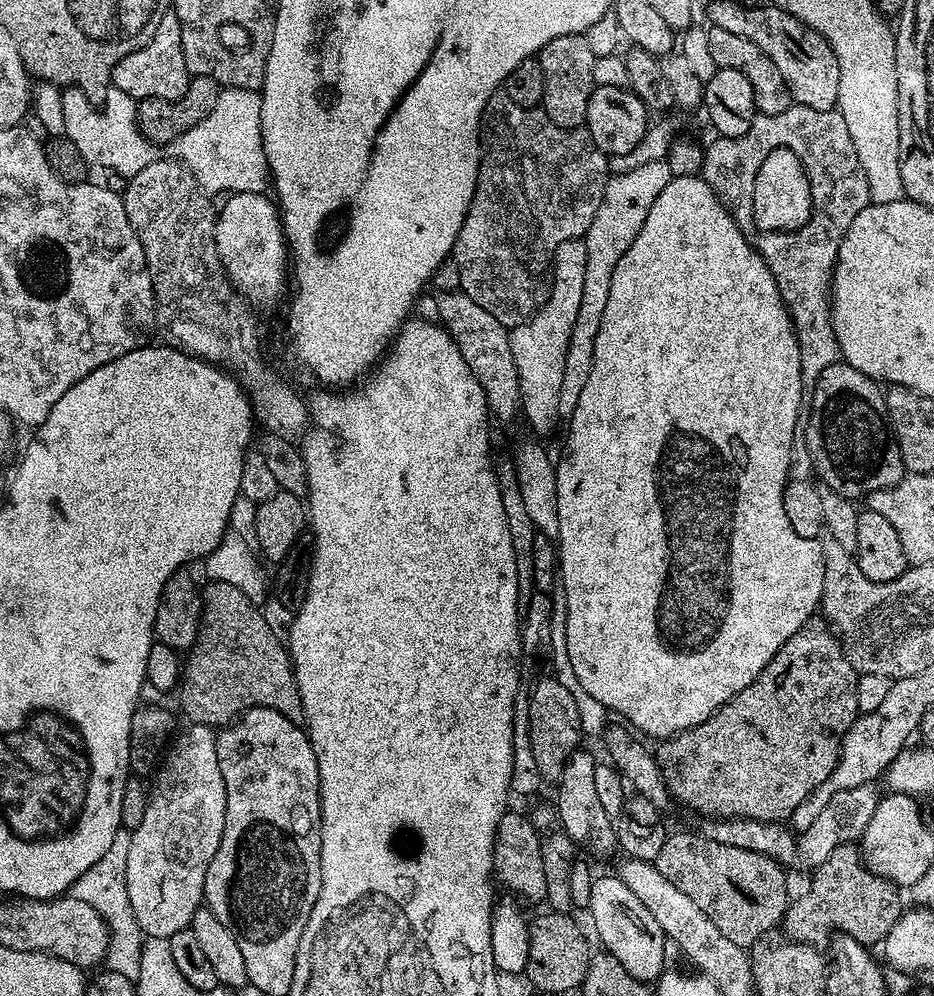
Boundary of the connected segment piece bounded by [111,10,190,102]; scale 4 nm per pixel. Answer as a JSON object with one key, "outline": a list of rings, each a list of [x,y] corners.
{"outline":[[[169,10],[158,23],[150,42],[126,54],[126,58],[122,58],[118,66],[114,66],[111,87],[122,90],[122,94],[130,94],[130,98],[137,102],[150,98],[177,100],[182,98],[182,94],[186,94],[189,79],[186,54],[182,54],[182,26],[176,13]]]}

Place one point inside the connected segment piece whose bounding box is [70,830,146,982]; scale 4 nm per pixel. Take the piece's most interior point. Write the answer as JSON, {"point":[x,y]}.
{"point":[103,886]}

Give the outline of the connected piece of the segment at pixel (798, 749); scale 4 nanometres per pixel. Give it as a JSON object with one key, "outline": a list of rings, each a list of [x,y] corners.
{"outline":[[[816,614],[809,616],[798,634],[786,638],[778,654],[770,658],[762,674],[746,690],[730,698],[706,722],[661,739],[657,743],[660,745],[655,745],[654,755],[673,801],[707,818],[729,820],[737,816],[762,822],[787,821],[812,791],[830,778],[840,760],[844,735],[860,712],[857,679],[856,668],[850,666],[840,638],[828,621]]]}

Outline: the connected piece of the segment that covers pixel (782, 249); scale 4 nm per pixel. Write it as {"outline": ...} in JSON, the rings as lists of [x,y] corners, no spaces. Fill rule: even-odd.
{"outline":[[[793,103],[792,107],[777,116],[757,115],[750,130],[738,138],[716,138],[713,141],[712,145],[704,148],[702,179],[714,190],[742,234],[766,262],[796,331],[802,358],[802,382],[805,389],[811,390],[818,378],[822,378],[822,370],[841,359],[826,297],[830,292],[832,269],[836,266],[842,238],[850,222],[854,222],[854,218],[858,218],[860,211],[870,202],[866,170],[862,170],[858,154],[854,154],[854,142],[850,139],[850,130],[846,130],[846,118],[842,118],[839,110],[810,110]],[[772,192],[796,192],[796,196],[772,196]],[[763,220],[785,224],[788,228],[763,228],[760,225]]]}

